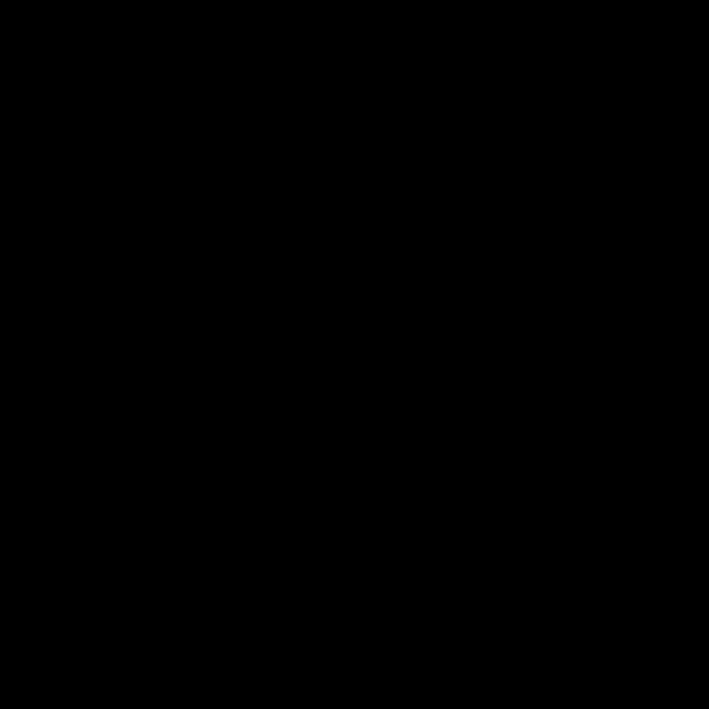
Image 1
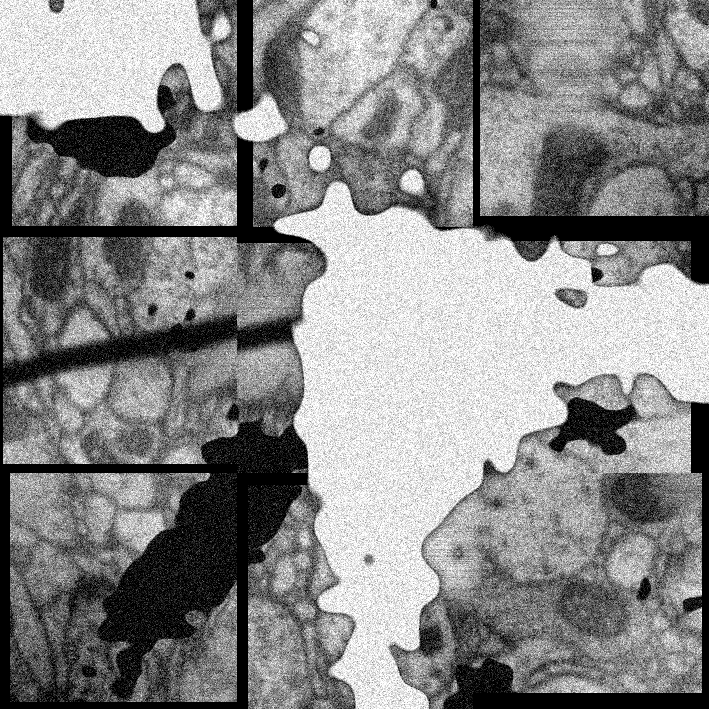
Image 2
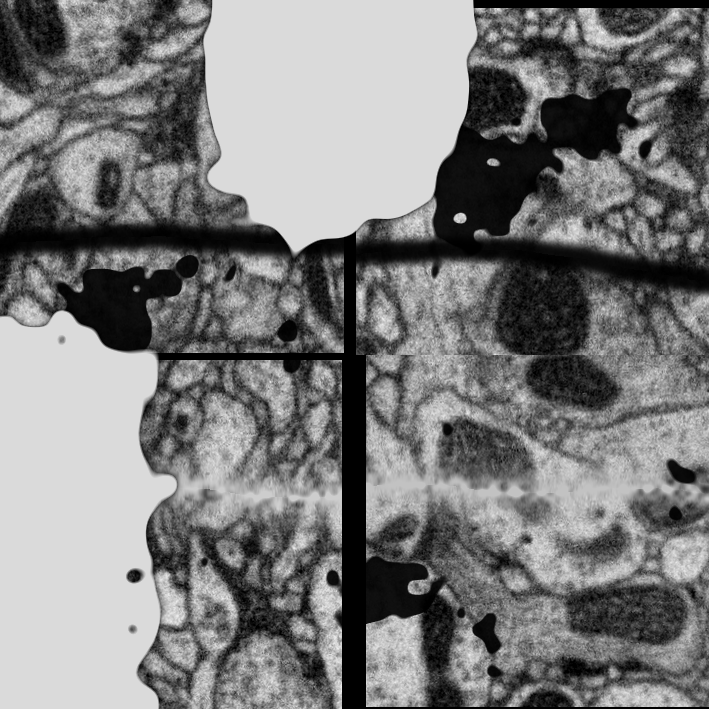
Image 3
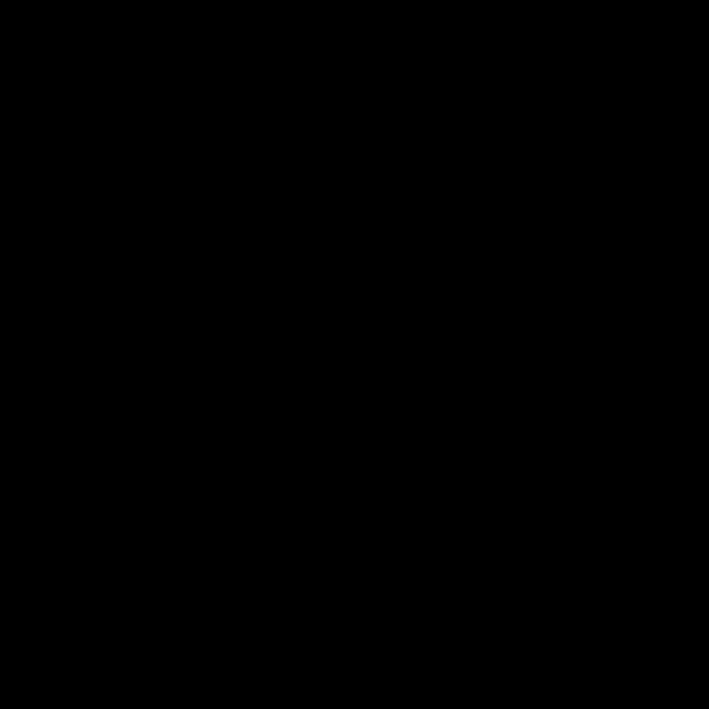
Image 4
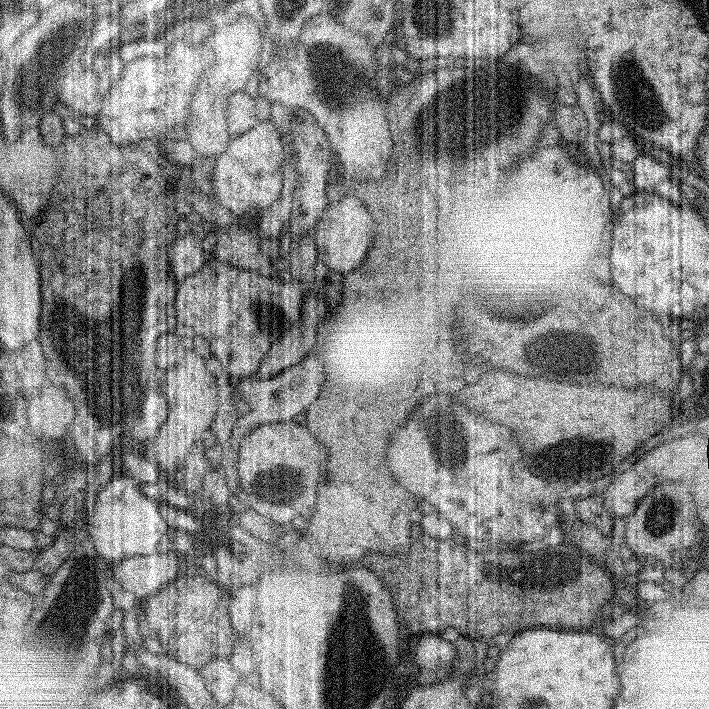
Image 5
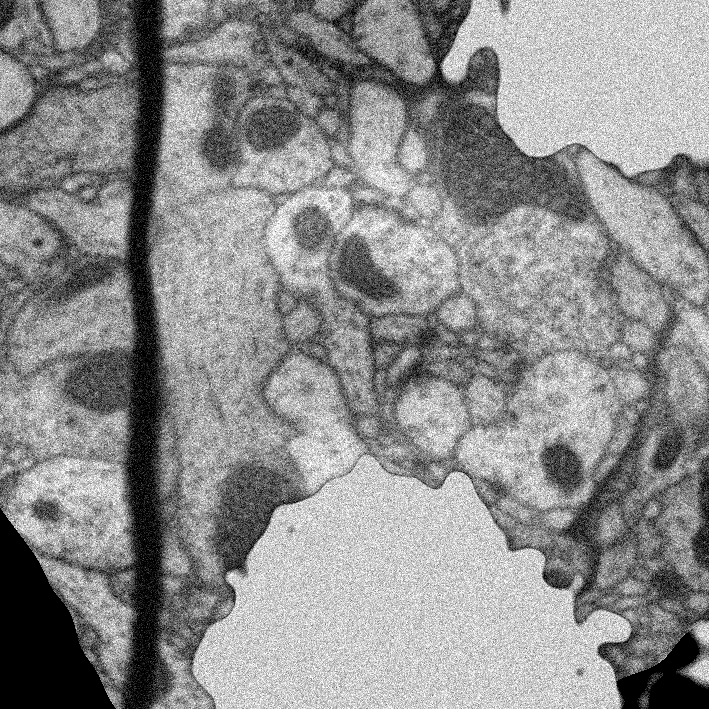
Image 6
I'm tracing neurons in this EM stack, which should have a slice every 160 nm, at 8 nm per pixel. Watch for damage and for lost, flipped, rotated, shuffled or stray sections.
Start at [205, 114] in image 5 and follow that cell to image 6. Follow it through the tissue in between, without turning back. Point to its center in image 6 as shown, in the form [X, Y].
[484, 402]

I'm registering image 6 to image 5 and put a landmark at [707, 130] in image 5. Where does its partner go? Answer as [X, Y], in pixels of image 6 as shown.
[105, 650]

